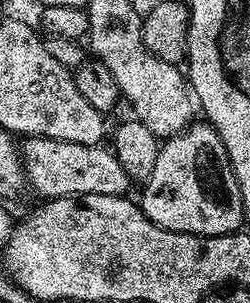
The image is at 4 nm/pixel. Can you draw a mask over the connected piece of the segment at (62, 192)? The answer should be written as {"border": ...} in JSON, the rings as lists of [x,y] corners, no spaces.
{"border":[[[28,138],[21,142],[23,173],[28,187],[40,194],[40,199],[73,198],[76,194],[96,194],[97,196],[126,195],[133,186],[131,177],[121,168],[114,149],[106,145],[90,146],[73,144],[52,138]]]}

